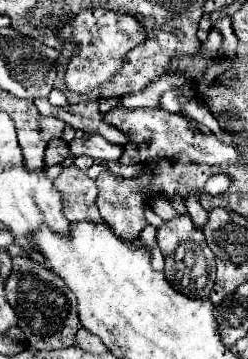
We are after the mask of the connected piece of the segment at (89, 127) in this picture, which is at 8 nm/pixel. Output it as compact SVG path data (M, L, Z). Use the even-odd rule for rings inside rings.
M37 98L33 100L33 104L43 116L57 116L77 130L83 130L87 134L99 134L113 144L127 144L125 134L121 134L119 130L113 130L113 126L105 126L98 101L81 102L75 106L53 106L49 104L47 98Z

